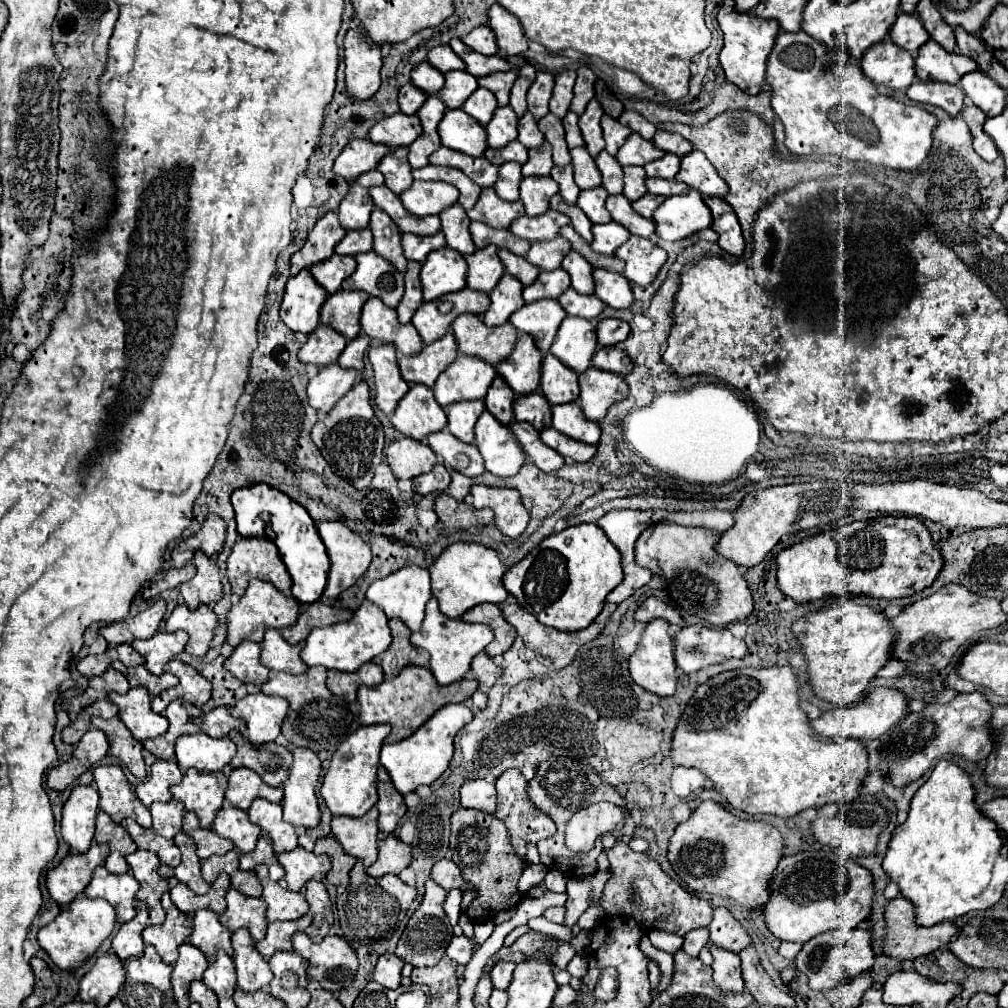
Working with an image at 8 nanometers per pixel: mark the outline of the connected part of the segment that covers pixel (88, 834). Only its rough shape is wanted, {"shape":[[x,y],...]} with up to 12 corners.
{"shape":[[77,785],[63,805],[63,839],[87,851],[99,793]]}

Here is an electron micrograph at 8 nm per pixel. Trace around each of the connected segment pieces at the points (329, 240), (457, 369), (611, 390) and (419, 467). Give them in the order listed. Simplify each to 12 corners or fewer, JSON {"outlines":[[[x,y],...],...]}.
{"outlines":[[[335,211],[309,231],[291,257],[291,277],[329,259],[347,231]],[[459,357],[439,375],[441,407],[485,399],[497,371],[479,357]],[[595,367],[579,375],[579,405],[601,421],[627,397],[621,375]],[[397,439],[387,461],[397,479],[427,473],[437,459],[415,439]]]}

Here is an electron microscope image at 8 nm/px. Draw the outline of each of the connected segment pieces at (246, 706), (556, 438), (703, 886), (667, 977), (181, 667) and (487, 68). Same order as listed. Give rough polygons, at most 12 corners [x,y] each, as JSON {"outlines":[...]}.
{"outlines":[[[263,693],[243,697],[231,715],[247,723],[253,745],[275,741],[289,703]],[[553,427],[541,431],[541,441],[565,459],[585,463],[595,445],[579,443]],[[703,801],[669,839],[689,889],[753,909],[785,839]],[[647,935],[639,949],[655,959],[663,971],[657,991],[665,989],[673,975],[673,955],[653,947]],[[173,659],[167,671],[179,685],[151,699],[163,713],[175,699],[203,707],[211,699],[211,683],[183,661]],[[461,39],[449,47],[465,61],[475,77],[509,71],[509,63],[499,55],[485,57]]]}

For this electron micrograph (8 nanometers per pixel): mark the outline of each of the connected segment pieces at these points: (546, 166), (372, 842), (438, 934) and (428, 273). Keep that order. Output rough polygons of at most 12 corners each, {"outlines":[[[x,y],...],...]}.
{"outlines":[[[547,141],[529,149],[523,177],[543,177],[553,169]],[[377,809],[333,817],[331,831],[365,867],[377,861]],[[427,879],[395,955],[435,965],[453,937],[447,891]],[[449,247],[421,269],[423,299],[465,287],[467,263]]]}

